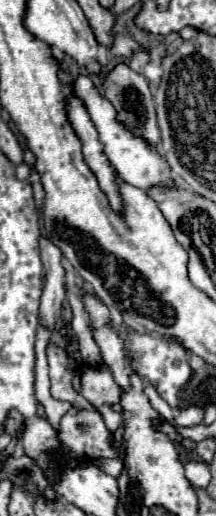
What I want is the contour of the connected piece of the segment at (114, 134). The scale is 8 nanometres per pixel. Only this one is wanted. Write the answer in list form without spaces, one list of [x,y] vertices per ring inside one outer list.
[[[78,75],[74,79],[74,95],[78,99],[82,99],[82,103],[96,127],[98,139],[104,145],[106,157],[110,159],[110,163],[114,165],[114,169],[126,183],[132,183],[134,187],[140,187],[142,191],[148,191],[152,187],[162,187],[162,185],[168,189],[178,189],[178,183],[172,179],[168,161],[158,153],[158,149],[154,145],[150,145],[144,137],[134,135],[122,121],[116,119],[118,113],[116,113],[114,105],[104,95],[100,95],[100,91],[96,89],[96,85],[92,83],[92,79],[88,75]]]

